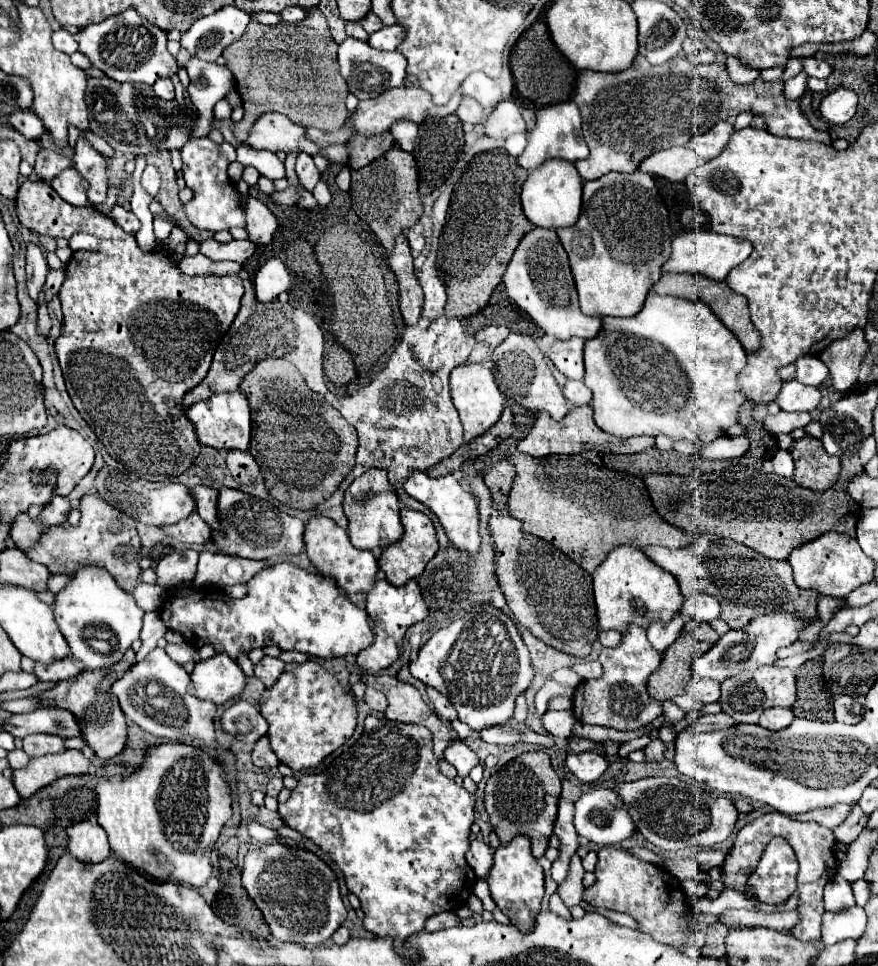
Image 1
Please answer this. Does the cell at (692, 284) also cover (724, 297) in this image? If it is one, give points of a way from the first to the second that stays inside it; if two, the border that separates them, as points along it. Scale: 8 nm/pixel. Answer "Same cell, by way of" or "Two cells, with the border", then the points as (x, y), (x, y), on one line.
Same cell, by way of (708, 284)

